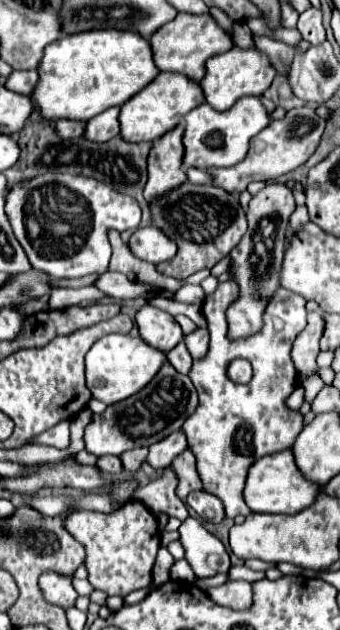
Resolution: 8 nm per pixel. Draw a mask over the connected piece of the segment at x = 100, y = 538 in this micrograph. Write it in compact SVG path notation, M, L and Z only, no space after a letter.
M131 500L111 514L73 512L65 520L65 528L85 546L85 566L95 590L103 590L109 596L127 596L133 590L151 586L151 570L159 550L159 524L143 502Z

